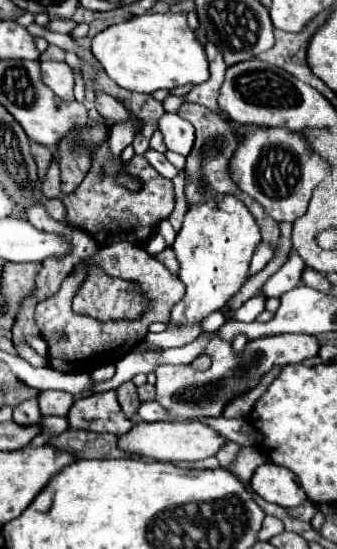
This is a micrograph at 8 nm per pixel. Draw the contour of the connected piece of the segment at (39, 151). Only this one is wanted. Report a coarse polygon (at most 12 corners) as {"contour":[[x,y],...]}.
{"contour":[[31,142],[31,154],[39,166],[43,180],[51,164],[51,150],[37,142]]}

